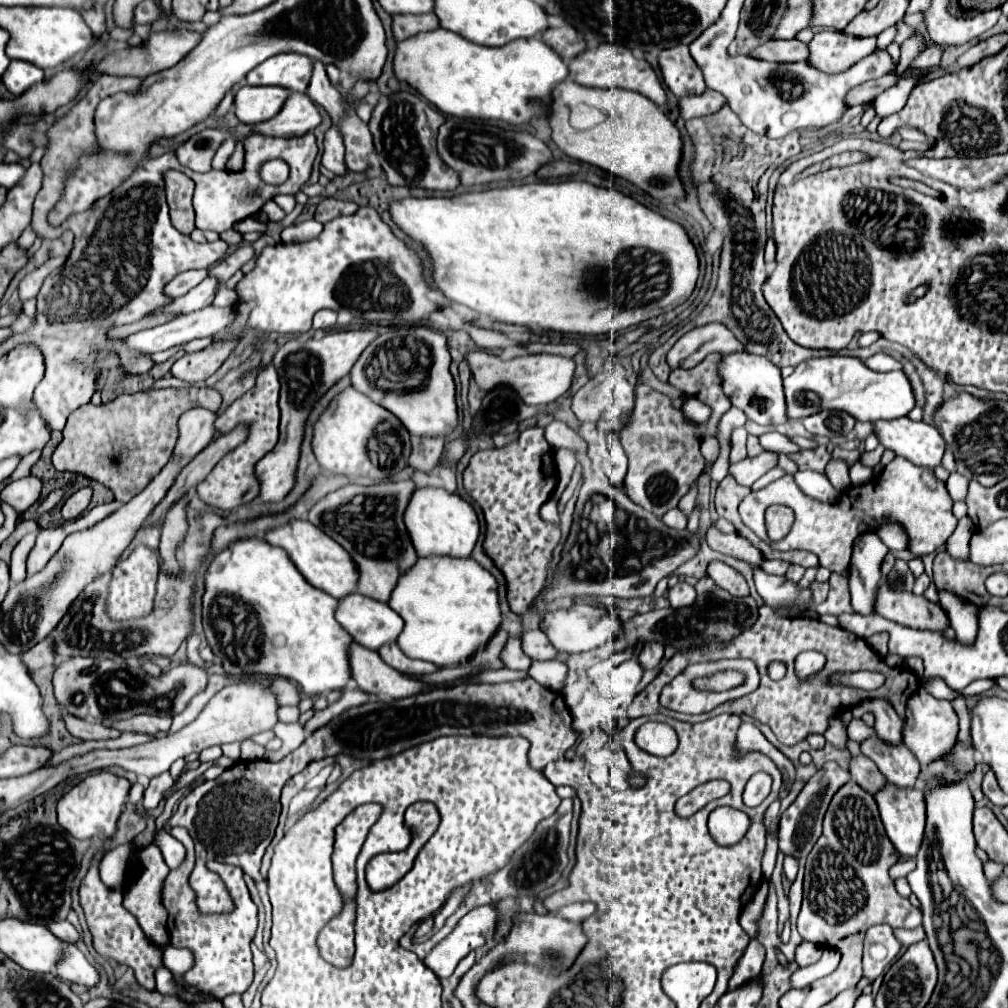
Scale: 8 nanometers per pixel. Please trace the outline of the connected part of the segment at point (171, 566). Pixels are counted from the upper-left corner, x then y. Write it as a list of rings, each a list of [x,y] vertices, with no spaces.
[[[179,500],[165,516],[163,520],[163,536],[161,536],[161,558],[163,558],[163,570],[169,574],[177,574],[181,572],[177,558],[175,558],[175,550],[179,546],[179,542],[183,540],[185,532],[187,532],[187,520],[185,520],[185,500]]]

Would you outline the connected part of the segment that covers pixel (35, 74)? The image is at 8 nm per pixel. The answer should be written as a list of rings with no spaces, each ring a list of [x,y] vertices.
[[[11,60],[9,68],[1,76],[1,82],[7,86],[7,90],[13,96],[23,94],[27,88],[43,80],[43,70],[37,68],[35,64],[23,62],[23,60]]]

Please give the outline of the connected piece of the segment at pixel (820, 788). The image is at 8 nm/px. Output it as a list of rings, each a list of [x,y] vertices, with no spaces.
[[[825,762],[805,784],[805,788],[799,792],[797,800],[783,812],[779,822],[779,850],[783,854],[791,854],[795,858],[803,858],[811,852],[813,844],[821,836],[821,822],[827,812],[827,806],[835,792],[851,780],[849,772],[843,770],[837,762]]]

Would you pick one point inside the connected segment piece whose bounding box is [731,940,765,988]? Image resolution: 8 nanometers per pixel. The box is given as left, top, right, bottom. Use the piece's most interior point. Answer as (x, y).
(750, 965)

